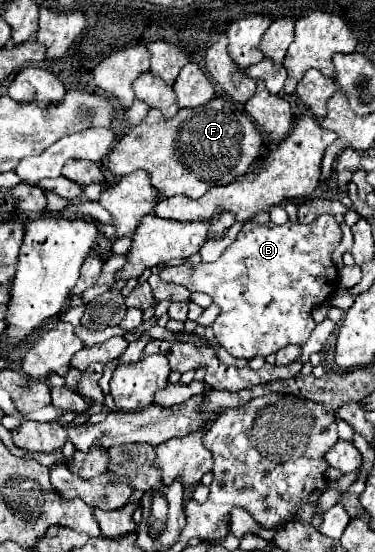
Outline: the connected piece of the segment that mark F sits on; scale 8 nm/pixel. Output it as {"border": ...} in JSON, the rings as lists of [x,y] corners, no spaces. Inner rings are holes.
{"border":[[[215,97],[203,107],[179,109],[173,119],[165,119],[159,109],[149,115],[113,147],[109,169],[115,175],[129,175],[137,169],[151,173],[155,187],[163,197],[187,195],[199,199],[213,185],[227,185],[245,175],[249,165],[259,157],[263,135],[257,125],[235,107],[229,97]]]}

